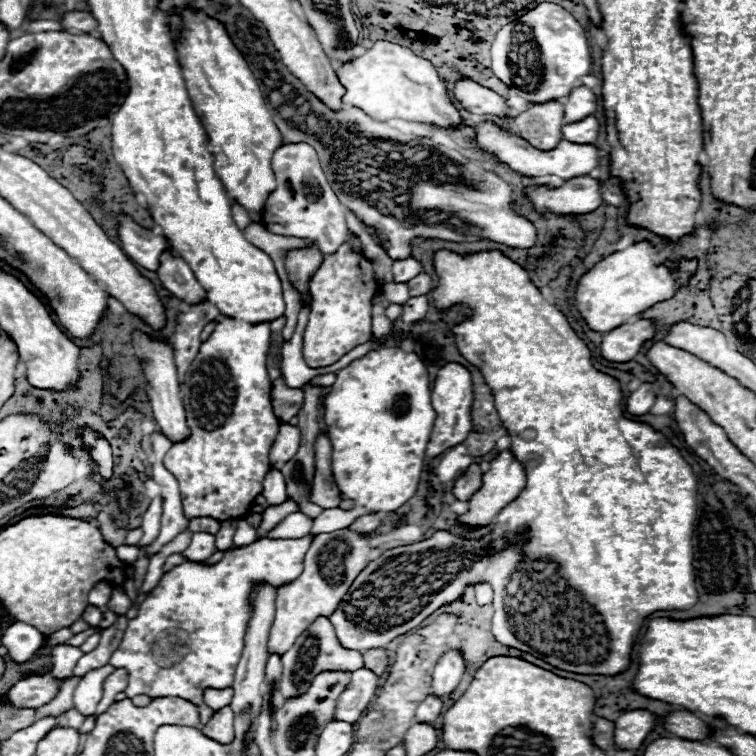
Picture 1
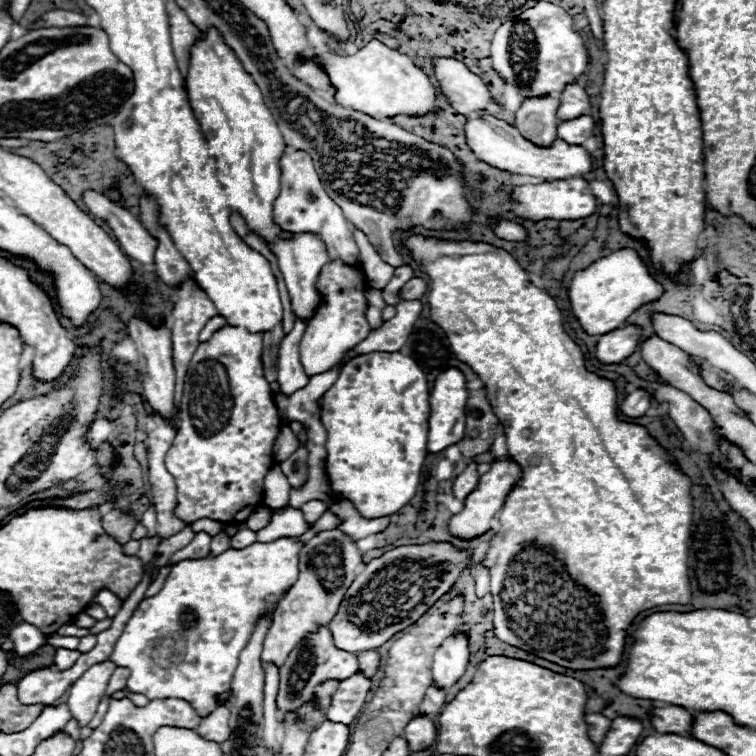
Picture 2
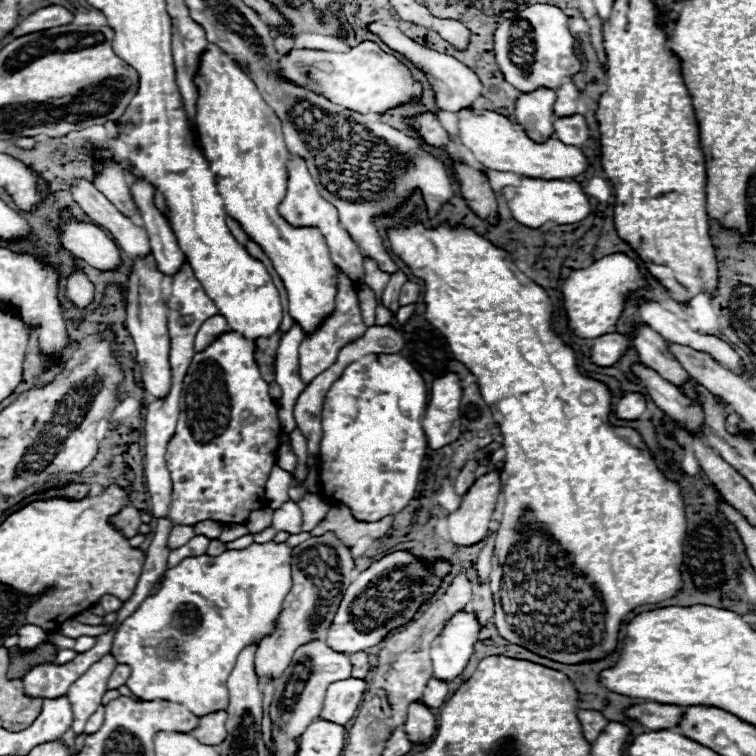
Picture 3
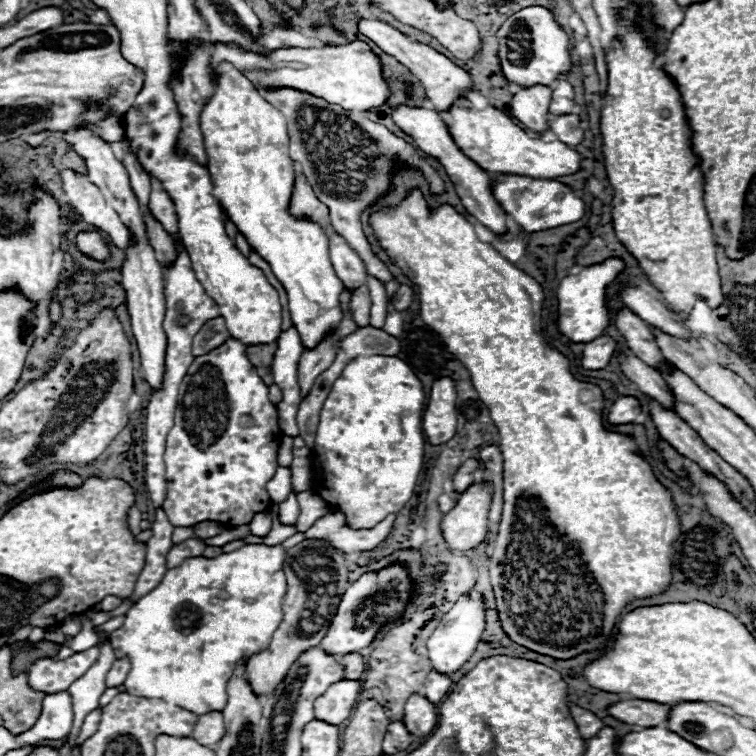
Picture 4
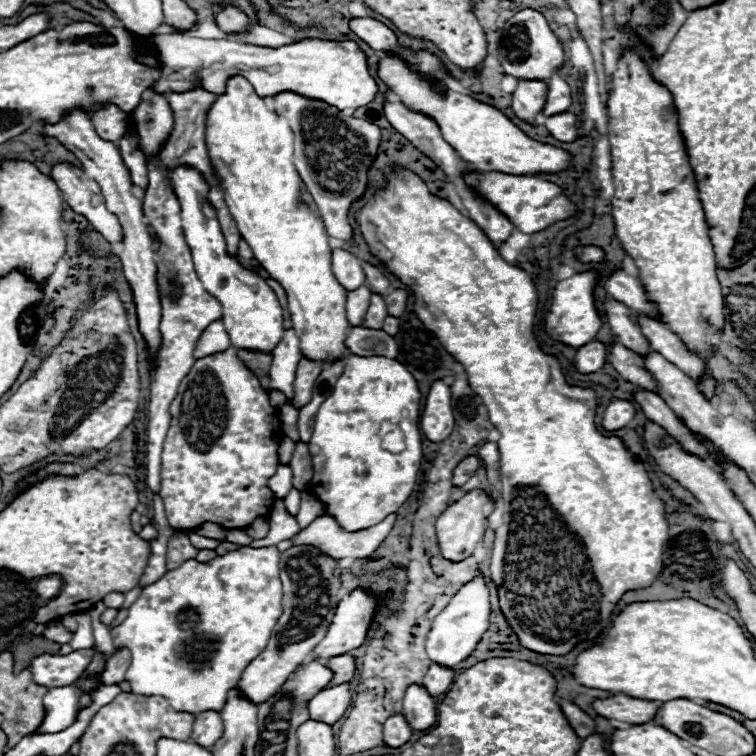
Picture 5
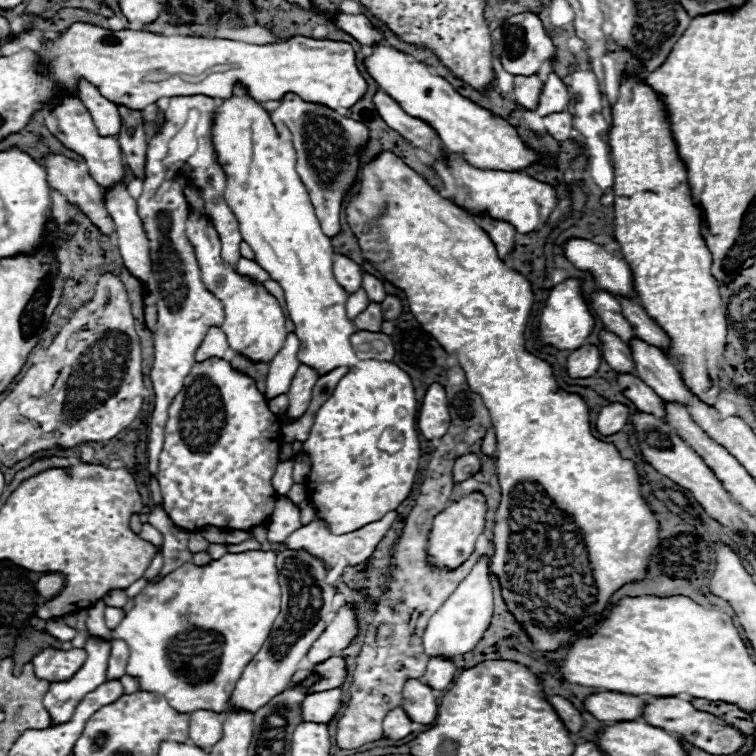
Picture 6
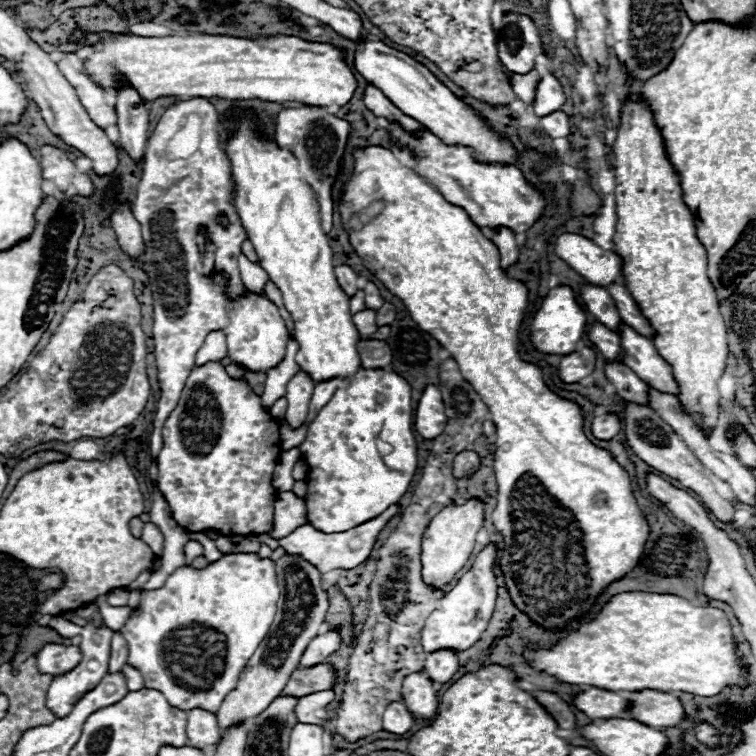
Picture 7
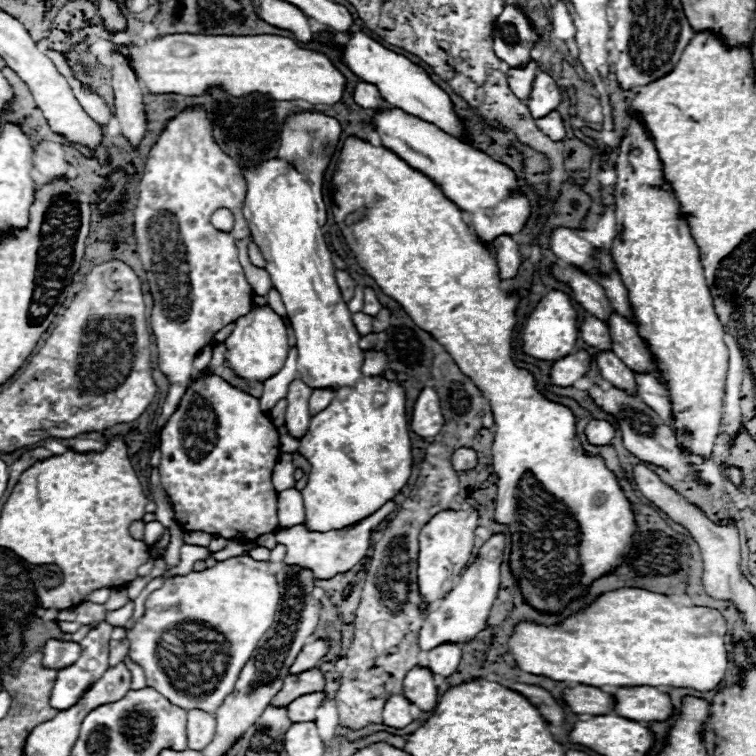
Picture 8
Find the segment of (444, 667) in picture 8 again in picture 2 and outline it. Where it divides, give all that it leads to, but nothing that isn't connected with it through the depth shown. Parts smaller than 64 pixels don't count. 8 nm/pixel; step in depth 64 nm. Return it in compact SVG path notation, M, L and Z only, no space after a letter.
M430 686L426 690L426 696L422 700L422 704L418 706L418 714L426 714L426 716L438 716L442 706L444 706L444 698L446 698L446 692L436 688L436 686Z

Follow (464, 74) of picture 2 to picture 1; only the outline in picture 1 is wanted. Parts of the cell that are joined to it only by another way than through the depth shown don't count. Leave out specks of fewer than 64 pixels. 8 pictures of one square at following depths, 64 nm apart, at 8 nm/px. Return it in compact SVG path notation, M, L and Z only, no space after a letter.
M460 80L456 82L452 92L456 100L460 100L462 108L466 108L472 114L494 114L500 118L510 118L506 110L506 100L488 88L478 86L476 82Z

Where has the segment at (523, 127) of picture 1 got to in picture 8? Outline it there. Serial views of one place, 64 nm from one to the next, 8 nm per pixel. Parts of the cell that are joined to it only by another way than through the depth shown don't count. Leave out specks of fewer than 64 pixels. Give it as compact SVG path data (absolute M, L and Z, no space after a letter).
M530 62L524 70L510 68L506 76L508 76L508 86L510 86L510 90L512 90L520 100L528 100L530 90L532 90L532 82L534 82L534 78L536 78L536 64Z

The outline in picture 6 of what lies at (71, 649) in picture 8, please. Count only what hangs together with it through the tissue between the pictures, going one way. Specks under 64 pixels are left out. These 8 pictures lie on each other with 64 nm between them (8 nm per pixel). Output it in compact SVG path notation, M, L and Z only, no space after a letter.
M46 648L32 658L34 674L40 680L48 680L48 682L70 680L70 676L74 676L78 668L82 668L86 658L88 654L82 648L72 648L68 652Z

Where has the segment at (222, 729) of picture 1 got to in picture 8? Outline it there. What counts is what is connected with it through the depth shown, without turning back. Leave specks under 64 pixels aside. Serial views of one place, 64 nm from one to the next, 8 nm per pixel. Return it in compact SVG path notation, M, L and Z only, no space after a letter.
M188 710L188 748L202 750L206 748L216 734L216 718L202 710Z

